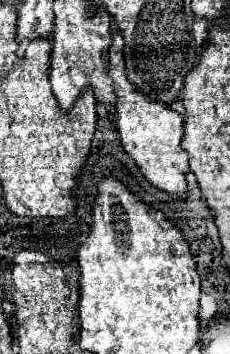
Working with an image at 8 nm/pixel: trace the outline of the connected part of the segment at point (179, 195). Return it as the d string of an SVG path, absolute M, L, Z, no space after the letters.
M112 29L112 47L110 47L110 69L108 75L114 81L114 93L116 93L116 125L118 125L118 133L120 133L120 143L124 147L124 151L134 159L134 163L138 165L138 169L142 171L142 175L146 177L148 183L152 183L156 189L170 193L174 199L186 199L188 187L186 187L186 173L188 173L188 153L182 149L182 137L184 137L184 129L182 129L182 117L158 103L158 101L150 101L148 97L144 97L142 93L138 93L130 81L126 79L126 65L124 65L124 57L122 57L122 37L118 35L118 29Z

